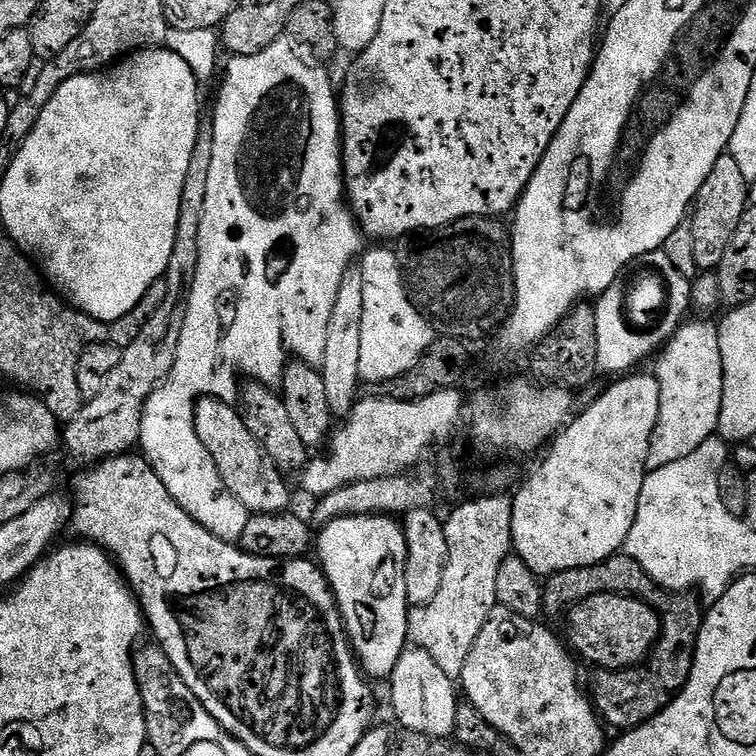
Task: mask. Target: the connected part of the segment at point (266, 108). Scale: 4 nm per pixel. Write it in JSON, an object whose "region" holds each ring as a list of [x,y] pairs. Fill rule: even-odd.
{"region":[[[281,38],[258,54],[232,56],[229,59],[228,73],[224,76],[224,85],[221,86],[220,97],[216,100],[216,113],[211,113],[210,116],[214,122],[214,158],[210,162],[210,182],[206,182],[206,206],[202,210],[202,226],[198,230],[198,274],[194,274],[194,286],[186,310],[186,322],[182,326],[182,338],[178,338],[178,354],[174,366],[159,388],[154,390],[154,394],[150,394],[142,410],[138,448],[144,459],[156,471],[158,478],[162,478],[162,486],[170,490],[170,498],[174,498],[174,502],[178,502],[178,506],[182,506],[182,510],[186,510],[186,514],[194,518],[194,522],[229,542],[239,541],[242,530],[246,530],[250,513],[246,506],[242,506],[242,502],[238,502],[238,498],[234,498],[234,494],[230,494],[230,490],[226,490],[218,474],[218,466],[214,466],[214,458],[210,458],[210,450],[206,450],[206,446],[202,446],[198,438],[198,430],[194,426],[196,401],[206,396],[214,396],[218,400],[229,402],[235,401],[238,396],[238,384],[236,388],[235,382],[232,381],[232,368],[248,376],[244,378],[249,381],[276,386],[283,381],[284,368],[290,358],[319,366],[326,351],[326,329],[330,323],[330,314],[334,310],[334,301],[338,298],[338,286],[342,284],[346,270],[353,267],[361,251],[362,233],[356,217],[352,215],[346,203],[344,191],[338,96],[334,88],[332,92],[331,78],[322,69],[315,68],[320,66],[315,63],[307,64],[299,54],[301,55],[291,39]]]}

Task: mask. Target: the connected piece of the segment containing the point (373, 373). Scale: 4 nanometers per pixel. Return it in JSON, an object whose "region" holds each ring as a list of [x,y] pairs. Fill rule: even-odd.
{"region":[[[372,246],[368,253],[363,253],[358,267],[362,270],[362,351],[358,361],[360,367],[360,379],[373,386],[379,386],[390,378],[398,378],[398,374],[406,374],[418,358],[432,344],[434,339],[434,329],[428,323],[417,308],[412,305],[412,299],[408,296],[408,291],[404,288],[404,279],[400,273],[400,267],[396,261],[396,253],[388,246]]]}

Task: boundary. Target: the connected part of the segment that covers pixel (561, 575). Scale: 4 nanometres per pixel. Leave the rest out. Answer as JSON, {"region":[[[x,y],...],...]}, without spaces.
{"region":[[[617,554],[594,566],[582,566],[574,570],[562,570],[543,581],[543,615],[563,617],[569,608],[594,594],[616,592],[620,596],[637,596],[652,605],[660,616],[660,637],[647,658],[646,669],[624,668],[621,672],[593,671],[590,699],[597,716],[609,729],[627,730],[639,728],[676,697],[686,686],[694,662],[694,650],[700,627],[704,625],[701,601],[692,594],[669,594],[648,577],[646,570],[627,554]]]}

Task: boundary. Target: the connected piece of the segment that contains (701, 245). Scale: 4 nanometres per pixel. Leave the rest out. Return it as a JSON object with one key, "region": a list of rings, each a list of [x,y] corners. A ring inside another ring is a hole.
{"region":[[[723,155],[714,162],[714,170],[710,170],[706,182],[698,190],[696,199],[690,208],[690,221],[694,236],[694,257],[700,270],[715,270],[720,267],[726,254],[726,246],[730,246],[730,238],[738,226],[742,214],[750,206],[748,200],[750,181],[742,178],[742,169],[730,155]]]}

